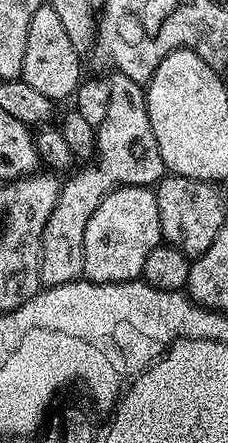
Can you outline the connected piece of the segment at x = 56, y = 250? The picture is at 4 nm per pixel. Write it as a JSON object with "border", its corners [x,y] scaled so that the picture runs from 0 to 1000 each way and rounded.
{"border":[[[518,165],[491,172],[478,178],[478,246],[461,255],[461,273],[443,273],[417,298],[408,363],[368,375],[386,375],[368,386],[333,384],[307,397],[316,404],[263,420],[250,463],[232,463],[215,499],[197,499],[171,580],[171,634],[189,648],[285,643],[360,623],[373,508],[408,472],[443,463],[456,440],[509,422],[662,422],[724,393],[706,336],[689,336],[671,282],[654,282],[632,190]]]}

